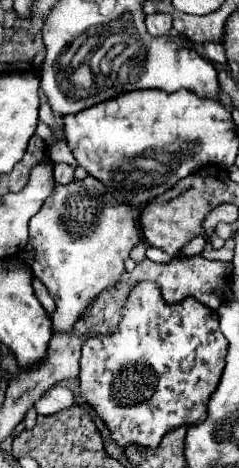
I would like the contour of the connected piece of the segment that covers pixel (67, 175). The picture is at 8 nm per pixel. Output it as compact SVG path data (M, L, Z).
M59 162L59 164L55 164L53 166L53 176L55 176L55 182L59 182L59 184L69 184L71 180L73 180L73 166L71 164L63 164L63 162Z

